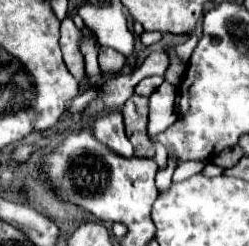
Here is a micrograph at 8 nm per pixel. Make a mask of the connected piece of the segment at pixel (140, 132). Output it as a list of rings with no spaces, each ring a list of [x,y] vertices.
[[[134,94],[122,108],[124,124],[126,124],[126,136],[134,144],[136,156],[154,156],[152,140],[146,132],[148,124],[148,98]]]

